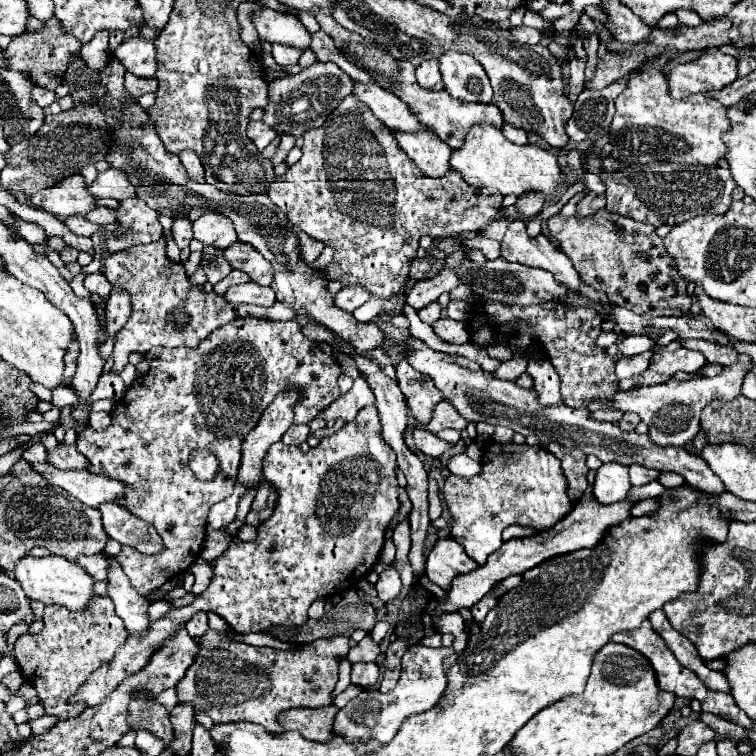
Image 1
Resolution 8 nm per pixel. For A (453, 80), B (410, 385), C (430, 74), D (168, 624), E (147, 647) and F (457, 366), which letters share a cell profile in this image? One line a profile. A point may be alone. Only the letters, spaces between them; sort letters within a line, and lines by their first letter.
A
B
C
D E
F

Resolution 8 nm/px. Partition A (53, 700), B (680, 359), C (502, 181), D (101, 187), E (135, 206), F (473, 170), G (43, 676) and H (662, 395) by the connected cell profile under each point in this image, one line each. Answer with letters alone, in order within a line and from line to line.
A G
B
C F
D
E
H

